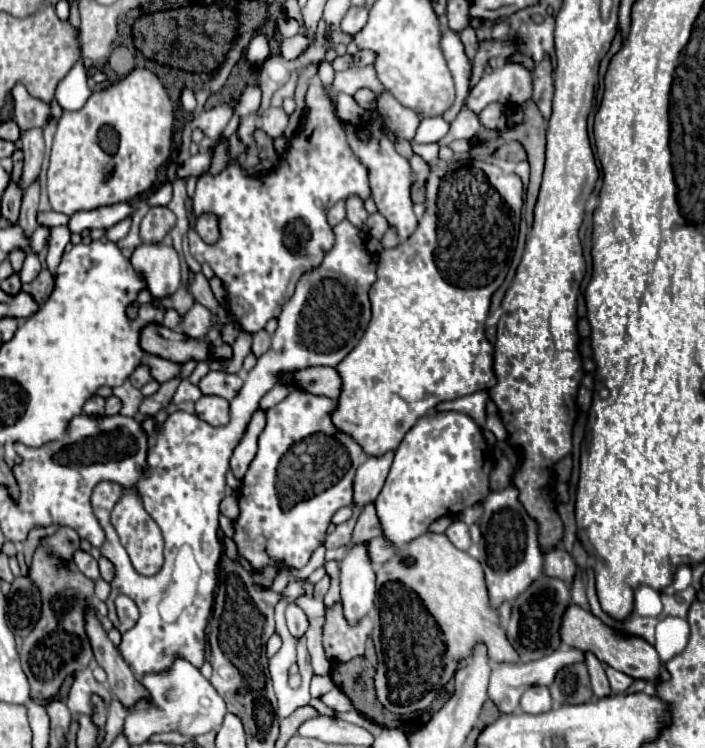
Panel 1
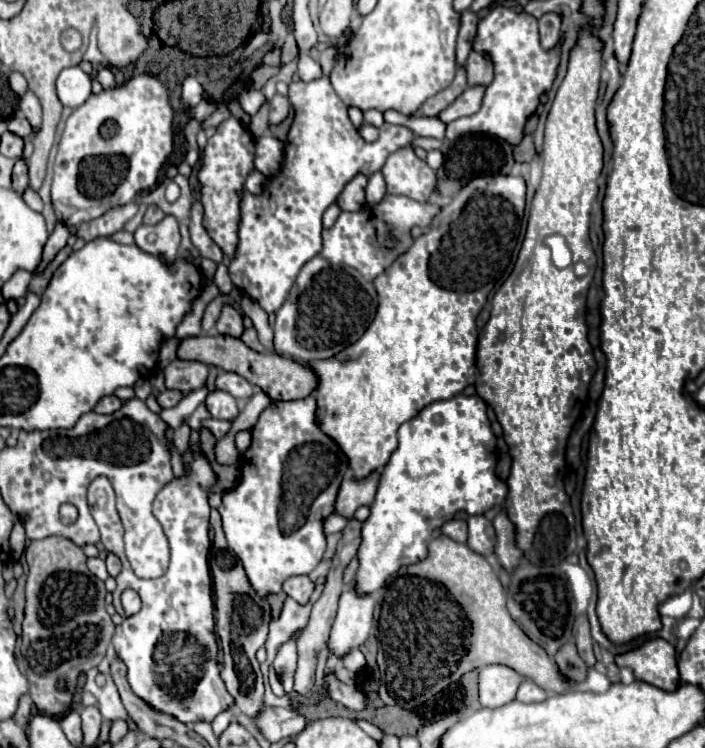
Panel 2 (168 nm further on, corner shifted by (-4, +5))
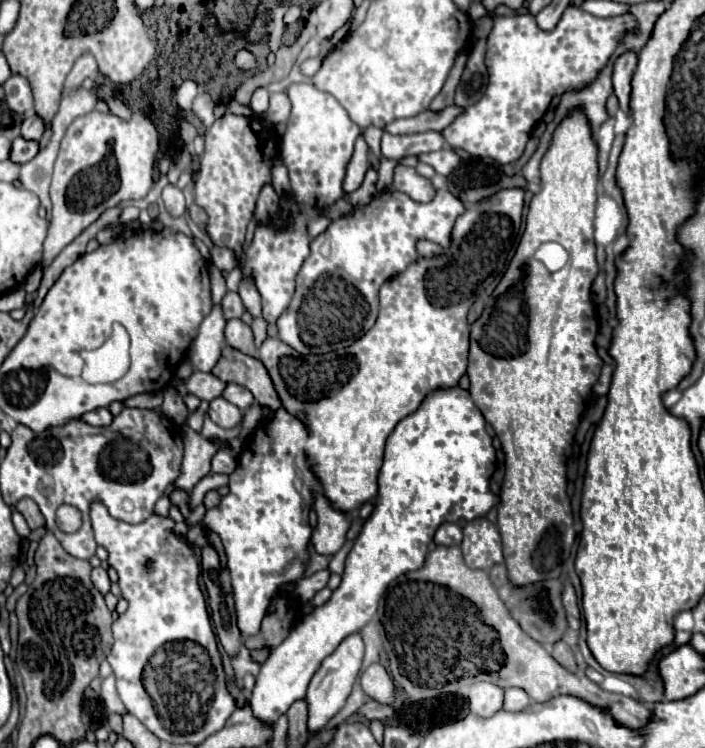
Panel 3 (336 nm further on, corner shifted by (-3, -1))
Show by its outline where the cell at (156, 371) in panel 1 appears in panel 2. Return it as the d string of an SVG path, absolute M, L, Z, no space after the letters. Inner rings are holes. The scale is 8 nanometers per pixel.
M174 359L164 367L164 385L166 389L178 391L194 391L206 385L208 379L208 365L198 361L180 361Z

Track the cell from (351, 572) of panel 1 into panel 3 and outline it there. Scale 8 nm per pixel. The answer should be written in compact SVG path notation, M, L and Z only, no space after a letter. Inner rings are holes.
M355 631L351 635L347 635L331 655L327 655L327 659L323 659L321 667L317 669L317 673L313 675L309 689L307 689L307 705L309 705L309 731L319 731L345 703L351 685L361 669L361 659L363 659L363 635L361 631Z

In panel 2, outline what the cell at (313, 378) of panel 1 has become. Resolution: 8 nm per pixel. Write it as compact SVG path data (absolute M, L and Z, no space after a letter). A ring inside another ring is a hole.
M202 335L202 337L188 337L180 343L178 347L178 359L186 361L200 361L206 365L214 365L224 371L234 371L248 379L252 385L260 387L268 397L274 401L294 401L294 399L304 399L316 391L316 375L308 367L300 365L294 359L282 357L278 353L256 353L250 347L246 349L242 339L228 337L228 335Z

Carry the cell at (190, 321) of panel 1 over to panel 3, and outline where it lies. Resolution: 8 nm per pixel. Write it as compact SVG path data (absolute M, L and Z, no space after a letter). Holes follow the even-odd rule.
M227 293L221 301L221 307L223 307L223 317L225 319L233 319L233 317L241 317L245 313L243 309L243 303L239 299L237 293Z

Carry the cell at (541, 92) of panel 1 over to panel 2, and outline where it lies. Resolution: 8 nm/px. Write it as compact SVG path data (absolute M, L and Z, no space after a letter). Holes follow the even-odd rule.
M546 13L540 17L540 41L544 49L552 49L560 39L560 15Z

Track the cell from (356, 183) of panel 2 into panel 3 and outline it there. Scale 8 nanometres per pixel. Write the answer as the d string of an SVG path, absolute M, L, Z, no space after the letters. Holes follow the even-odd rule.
M359 135L357 143L355 143L353 159L347 165L347 175L345 175L345 181L343 181L343 193L345 195L357 191L359 185L363 183L363 177L365 177L365 171L367 171L367 153L369 153L369 147L367 147L363 135Z

